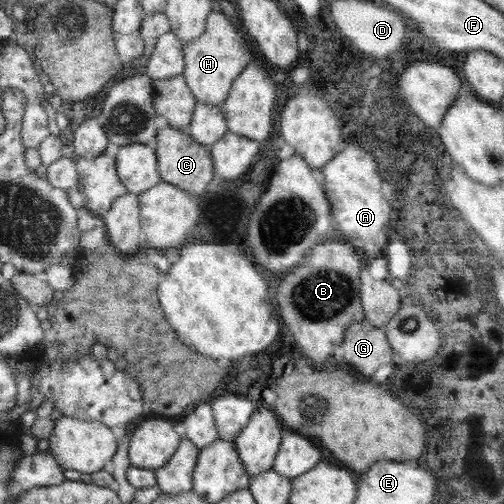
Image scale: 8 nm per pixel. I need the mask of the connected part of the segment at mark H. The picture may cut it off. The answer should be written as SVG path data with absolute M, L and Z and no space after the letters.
M218 10L211 11L206 18L205 32L184 46L185 72L187 84L194 91L197 103L206 105L221 104L229 96L231 85L238 74L251 64L249 42L245 33L237 32L227 16Z

